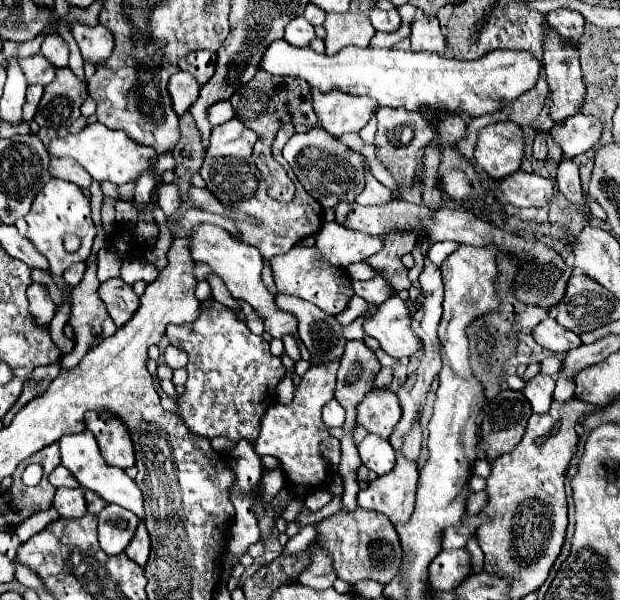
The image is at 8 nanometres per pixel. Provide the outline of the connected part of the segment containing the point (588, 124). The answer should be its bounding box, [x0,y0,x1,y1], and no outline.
[550,115,602,157]

